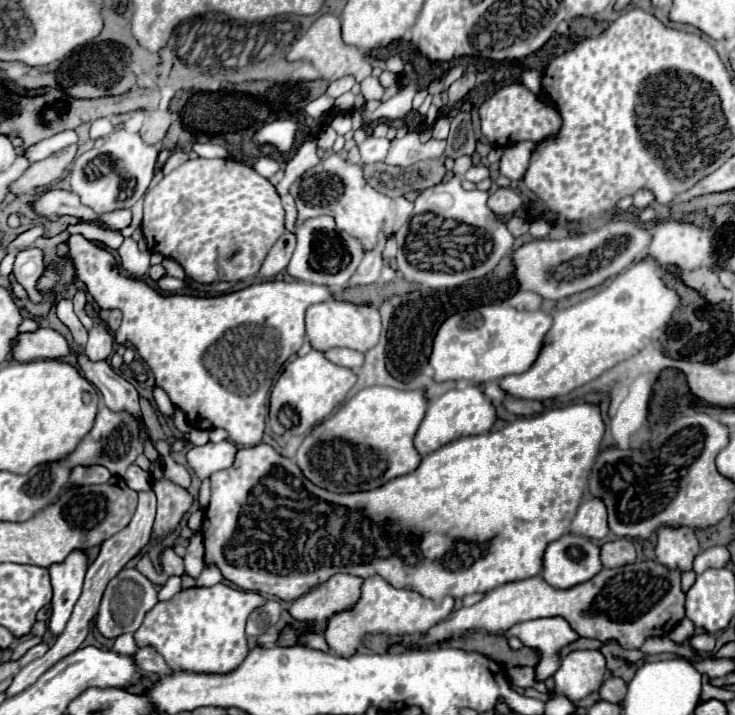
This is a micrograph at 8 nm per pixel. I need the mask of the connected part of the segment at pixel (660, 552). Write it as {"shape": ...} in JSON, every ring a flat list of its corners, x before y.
{"shape":[[659,527,655,553,657,561,665,567,675,567,681,571,691,569,693,559,699,553,695,531,691,527]]}

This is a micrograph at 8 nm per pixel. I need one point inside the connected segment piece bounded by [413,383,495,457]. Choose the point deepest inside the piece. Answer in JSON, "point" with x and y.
{"point":[459,413]}

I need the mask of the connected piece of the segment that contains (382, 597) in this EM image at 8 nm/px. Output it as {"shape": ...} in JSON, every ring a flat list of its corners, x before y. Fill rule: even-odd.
{"shape":[[371,577,361,585,361,597,353,609,333,613,327,619,327,627,323,635,331,653,349,659,363,645,363,639,367,633,385,633,385,635,427,633,435,623,441,623,443,619,447,619,451,611,453,611,451,597,445,597,439,605,435,605,431,599,425,599,415,591,393,589,387,581,379,577]]}

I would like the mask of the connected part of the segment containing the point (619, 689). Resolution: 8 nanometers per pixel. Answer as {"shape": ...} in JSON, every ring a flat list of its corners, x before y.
{"shape":[[609,677,599,689,599,699,623,699,625,683,617,677]]}

